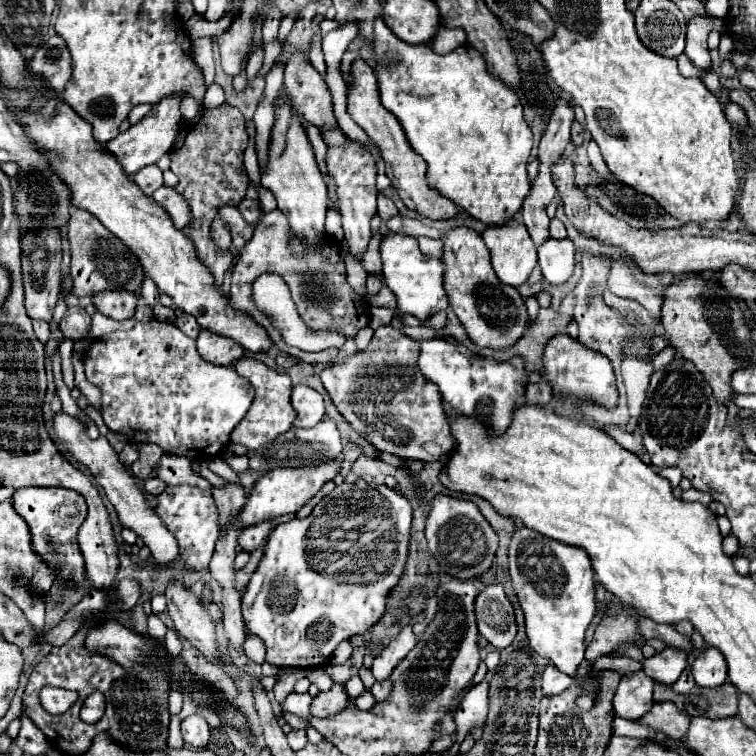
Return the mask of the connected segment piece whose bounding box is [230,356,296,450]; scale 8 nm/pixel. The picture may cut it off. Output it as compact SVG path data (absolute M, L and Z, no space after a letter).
M244 356L240 358L236 364L234 364L234 370L248 378L250 384L254 386L256 394L254 394L254 402L250 406L250 410L246 412L246 418L238 424L238 430L234 430L234 434L230 436L232 442L238 442L238 444L244 444L248 446L250 450L262 446L262 444L268 444L272 442L278 434L286 432L294 418L296 418L296 410L292 408L290 404L290 394L292 394L292 382L290 382L290 376L288 374L280 374L272 368L268 368L264 362L256 360L256 358L250 358L250 356Z

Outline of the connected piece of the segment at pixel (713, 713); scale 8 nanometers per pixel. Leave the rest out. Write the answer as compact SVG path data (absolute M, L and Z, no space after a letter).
M732 684L718 688L694 686L684 700L684 710L690 716L706 718L728 718L738 712L738 690Z

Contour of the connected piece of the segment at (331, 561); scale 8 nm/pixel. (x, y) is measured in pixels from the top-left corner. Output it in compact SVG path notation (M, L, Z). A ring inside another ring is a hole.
M358 478L352 484L340 484L330 496L324 496L306 518L294 518L278 524L264 546L264 556L252 572L244 594L242 614L246 632L258 636L266 646L266 662L278 668L320 668L334 648L352 634L366 632L384 612L386 594L400 580L408 554L412 508L400 492Z

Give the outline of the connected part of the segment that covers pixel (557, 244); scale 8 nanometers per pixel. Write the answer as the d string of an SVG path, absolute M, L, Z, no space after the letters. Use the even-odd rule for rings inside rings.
M570 238L546 240L538 248L538 264L542 268L544 280L548 284L564 284L572 276L572 270L576 264L574 254L576 254L576 248Z

